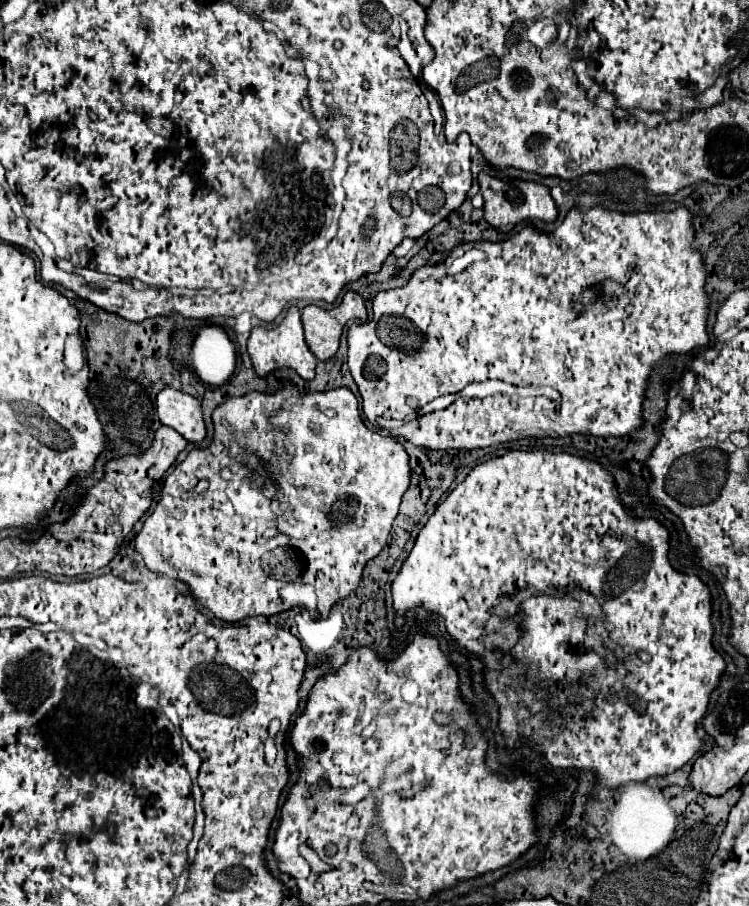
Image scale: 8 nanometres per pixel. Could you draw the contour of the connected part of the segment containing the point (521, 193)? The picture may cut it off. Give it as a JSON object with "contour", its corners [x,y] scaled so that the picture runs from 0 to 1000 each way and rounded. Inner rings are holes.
{"contour":[[[652,191],[638,193],[641,213],[646,217],[646,242],[662,251],[668,257],[684,255],[697,244],[726,244],[737,246],[745,240],[742,224],[732,211],[732,206],[721,202],[705,202],[705,200],[689,200],[689,198],[662,198]]]}

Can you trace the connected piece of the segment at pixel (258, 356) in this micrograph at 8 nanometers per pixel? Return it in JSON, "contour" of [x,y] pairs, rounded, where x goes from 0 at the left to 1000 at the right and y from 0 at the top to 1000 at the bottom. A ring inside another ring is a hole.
{"contour":[[[387,339],[379,354],[366,361],[366,363],[352,363],[352,361],[339,361],[334,372],[331,372],[331,392],[336,396],[336,405],[344,416],[355,416],[368,407],[390,407],[395,409],[403,418],[414,421],[419,418],[419,405],[422,405],[422,394],[411,385],[403,368],[403,352],[398,339]]]}

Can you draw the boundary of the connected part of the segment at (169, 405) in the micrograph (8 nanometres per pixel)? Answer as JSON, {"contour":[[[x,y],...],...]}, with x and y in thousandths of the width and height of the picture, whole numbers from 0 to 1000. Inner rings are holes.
{"contour":[[[216,429],[208,438],[208,456],[216,469],[238,476],[254,489],[267,489],[275,482],[267,443],[251,434]]]}

